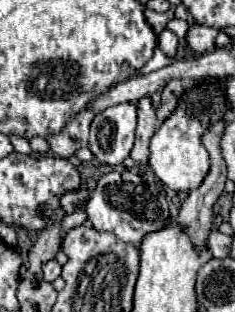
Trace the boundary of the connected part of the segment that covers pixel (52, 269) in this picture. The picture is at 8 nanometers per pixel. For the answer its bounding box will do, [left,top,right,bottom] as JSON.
[43,258,61,282]

